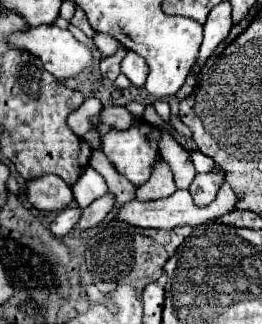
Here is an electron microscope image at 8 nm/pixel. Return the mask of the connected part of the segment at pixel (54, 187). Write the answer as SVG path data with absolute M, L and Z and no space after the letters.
M48 174L28 182L28 200L38 210L60 212L72 202L72 192L60 176Z

